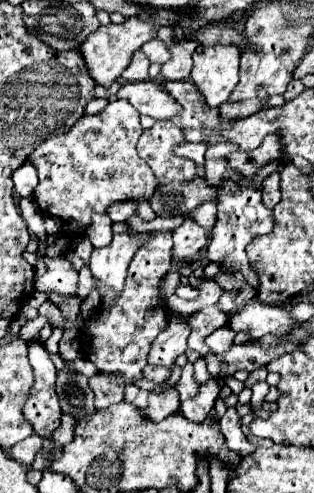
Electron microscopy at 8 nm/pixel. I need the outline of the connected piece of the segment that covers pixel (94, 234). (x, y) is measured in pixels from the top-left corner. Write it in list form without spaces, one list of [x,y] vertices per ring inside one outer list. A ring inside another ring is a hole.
[[[92,215],[92,223],[86,227],[86,235],[94,247],[104,247],[112,241],[112,221],[104,215]]]

